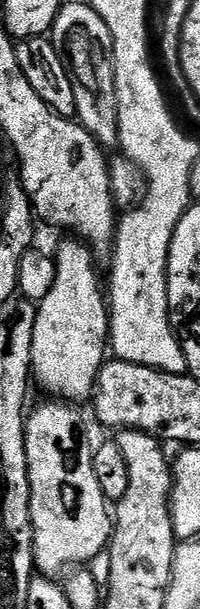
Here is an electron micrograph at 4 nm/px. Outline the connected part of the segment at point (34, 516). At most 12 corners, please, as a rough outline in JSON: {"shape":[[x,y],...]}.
{"shape":[[27,412],[32,557],[41,576],[112,538],[80,415]]}

